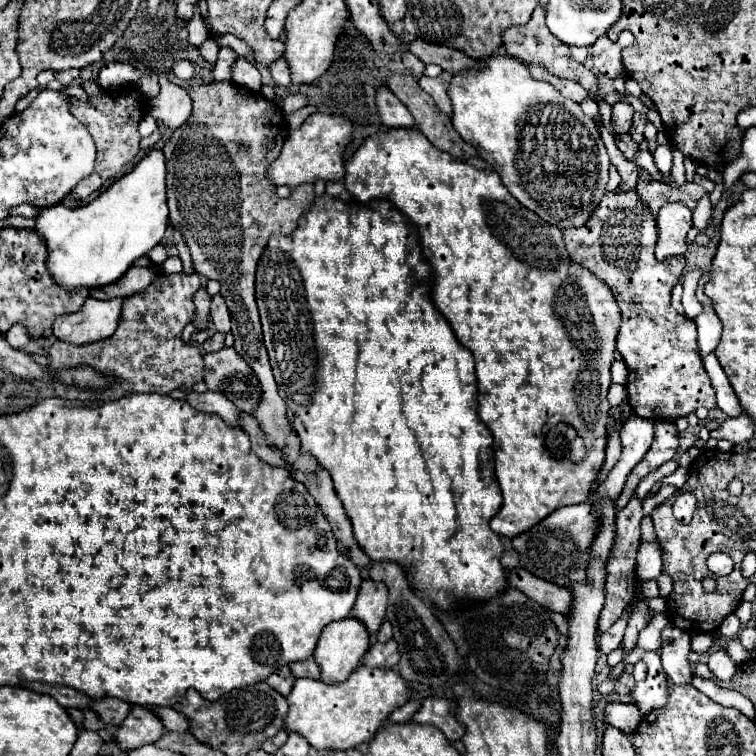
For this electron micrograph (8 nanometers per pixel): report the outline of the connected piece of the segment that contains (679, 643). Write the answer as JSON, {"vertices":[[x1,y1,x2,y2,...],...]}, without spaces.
{"vertices":[[667,624,661,632,663,646,661,646,661,662,665,668,665,674,675,682,675,684,685,684,691,682,693,672,691,664,687,660,689,654,689,642,691,636,687,636,683,630,679,630,673,624]]}

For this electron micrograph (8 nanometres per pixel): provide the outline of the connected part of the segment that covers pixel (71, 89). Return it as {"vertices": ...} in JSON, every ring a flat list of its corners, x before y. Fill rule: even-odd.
{"vertices":[[75,80,75,82,71,82,69,86,63,86,61,88,61,94,69,94,71,98,79,98,79,100,87,100,89,96,85,94,85,90,81,88,81,80]]}

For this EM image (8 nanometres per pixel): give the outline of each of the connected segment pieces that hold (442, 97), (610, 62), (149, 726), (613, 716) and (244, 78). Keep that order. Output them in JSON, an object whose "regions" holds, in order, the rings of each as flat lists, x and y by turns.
{"regions":[[[441,72,441,74,435,76,435,78,427,78,427,76,421,76,421,78,419,78,419,86,435,100,437,108,439,108,441,112,445,112,447,116,451,116,451,100,447,98,449,80,451,80,451,74,449,74,449,72]],[[629,31,622,32,621,44,613,44,607,36,603,36,591,46,593,68,611,80,625,78,627,72,623,70,623,64,621,64,621,50,633,43,634,37]],[[133,706,125,722,115,732,115,742,121,752,129,752,135,748,141,748,145,744,153,744,159,740,165,732,165,726,149,708]],[[611,702,605,708,605,720,607,724,619,728,625,734,631,734,633,728,637,728,639,720,641,720,641,712,635,704,617,704]],[[237,56,235,64,233,64,233,82,252,90,257,89,257,83,260,83,260,80,261,75,255,65,250,63,249,60,245,60,243,56]]]}

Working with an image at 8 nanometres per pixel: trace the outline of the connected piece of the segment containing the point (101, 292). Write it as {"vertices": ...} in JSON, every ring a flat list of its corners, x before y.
{"vertices":[[133,266,129,268,129,272,125,272,125,276,121,276,121,280,117,280,115,284,109,284,105,288,91,288,89,296,97,298,97,300,109,300,109,298,127,298,133,296,137,292,143,292,155,278,155,272,151,268,139,268]]}

